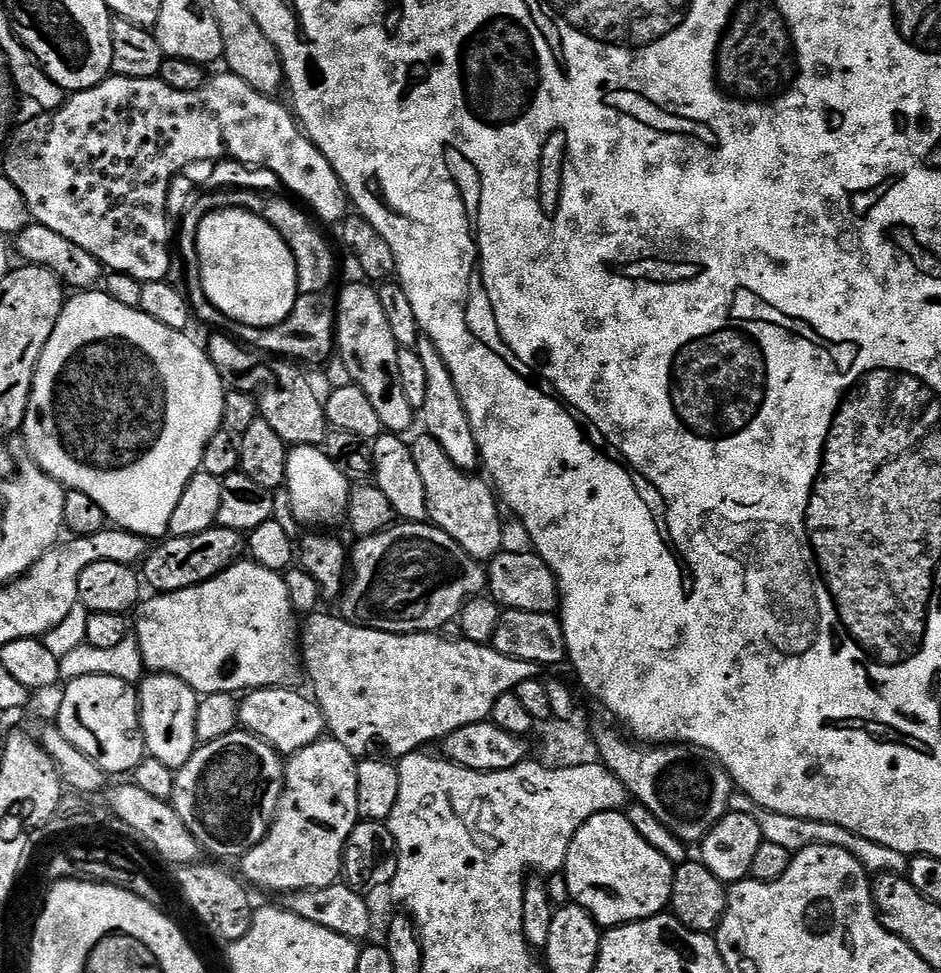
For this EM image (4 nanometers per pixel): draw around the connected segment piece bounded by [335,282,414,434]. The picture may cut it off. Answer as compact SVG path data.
M371 283L348 284L336 300L335 347L338 358L350 370L352 383L357 384L378 410L381 429L392 434L404 434L412 424L414 410L402 391L402 378L398 375L398 354L401 347L394 340L393 331L386 320L377 289Z

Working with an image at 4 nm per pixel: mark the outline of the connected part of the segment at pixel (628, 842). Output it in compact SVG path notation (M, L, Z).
M617 810L594 814L574 834L562 877L572 895L571 903L585 908L601 929L607 930L661 915L672 899L673 871L674 865L630 826L623 811Z

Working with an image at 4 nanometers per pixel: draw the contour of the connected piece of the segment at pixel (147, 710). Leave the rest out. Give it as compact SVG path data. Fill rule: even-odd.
M152 672L140 681L138 695L140 733L144 736L147 755L173 770L186 766L198 747L195 728L199 708L198 693L186 682L182 682L182 678L172 676L169 672Z

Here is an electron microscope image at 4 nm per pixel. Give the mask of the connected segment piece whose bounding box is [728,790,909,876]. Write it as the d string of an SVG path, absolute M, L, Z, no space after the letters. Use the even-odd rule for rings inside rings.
M739 790L732 792L730 802L728 803L728 811L738 814L749 814L758 823L765 841L777 843L778 846L785 847L786 850L790 850L793 854L814 845L838 846L840 849L846 849L848 853L854 854L871 875L907 875L909 857L904 856L900 851L892 850L890 847L870 842L869 839L862 838L860 835L851 834L850 831L843 829L842 826L835 826L834 823L775 814L773 811L759 806L749 795Z

